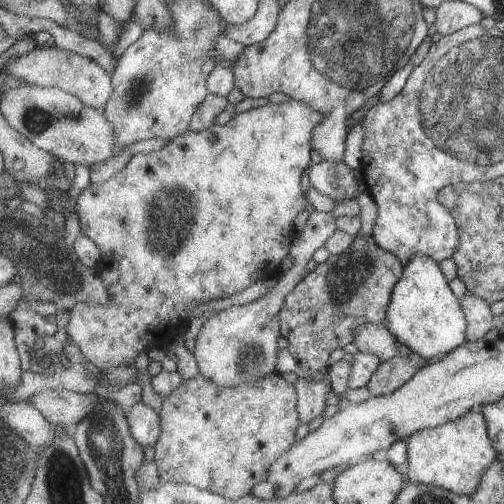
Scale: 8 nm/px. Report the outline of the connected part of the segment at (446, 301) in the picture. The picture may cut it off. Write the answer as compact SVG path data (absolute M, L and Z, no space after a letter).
M415 256L404 266L402 279L394 290L387 313L388 327L404 350L436 360L462 347L467 341L467 319L462 302L455 296L437 260L431 256Z

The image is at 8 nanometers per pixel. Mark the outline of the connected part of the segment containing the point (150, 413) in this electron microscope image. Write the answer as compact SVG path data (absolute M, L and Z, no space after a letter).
M139 401L130 408L127 418L137 442L143 448L155 449L162 435L162 420L159 412Z

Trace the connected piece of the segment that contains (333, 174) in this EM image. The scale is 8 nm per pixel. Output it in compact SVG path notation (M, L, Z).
M323 160L320 164L311 164L306 171L311 185L336 203L357 199L361 192L359 171L351 169L345 162Z

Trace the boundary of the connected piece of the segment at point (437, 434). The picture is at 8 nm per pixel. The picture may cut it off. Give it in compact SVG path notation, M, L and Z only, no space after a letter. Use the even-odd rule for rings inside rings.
M480 409L467 412L465 416L441 426L418 430L406 442L407 479L410 482L444 488L461 496L473 496L479 490L487 468L498 459L486 416Z

